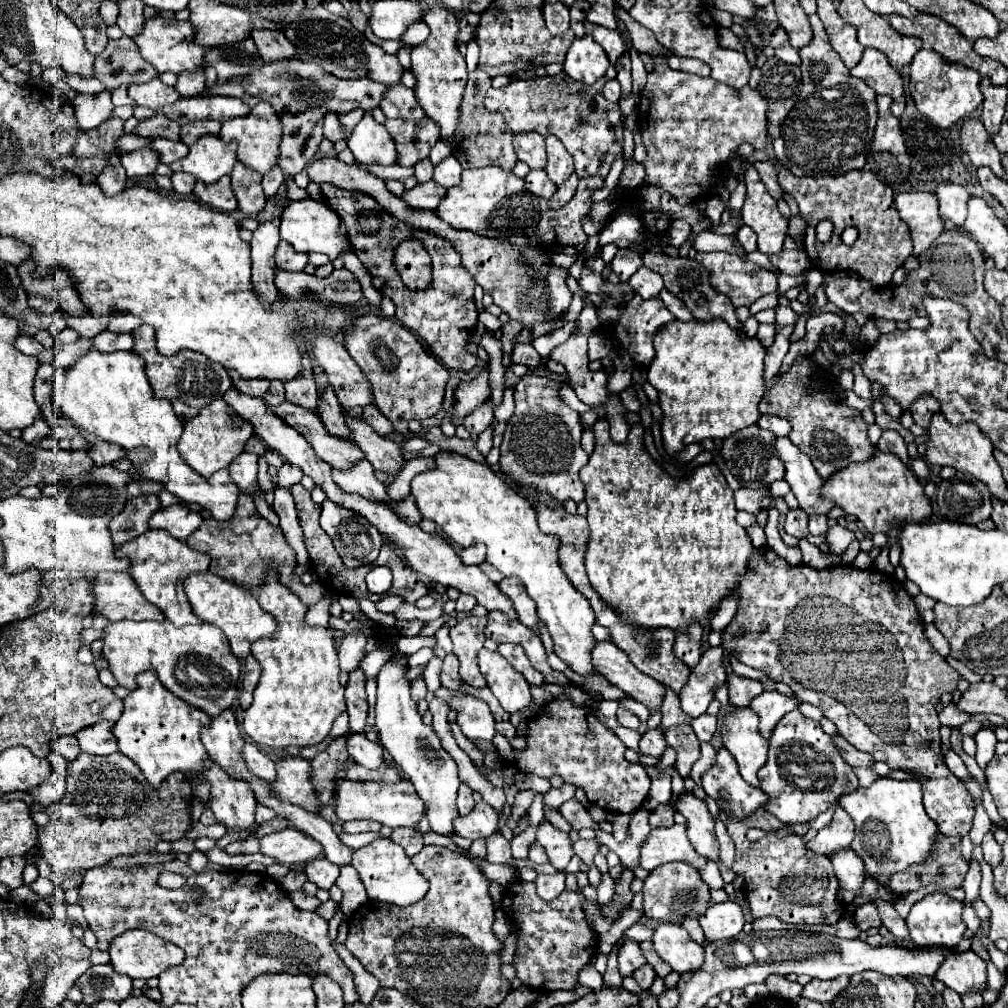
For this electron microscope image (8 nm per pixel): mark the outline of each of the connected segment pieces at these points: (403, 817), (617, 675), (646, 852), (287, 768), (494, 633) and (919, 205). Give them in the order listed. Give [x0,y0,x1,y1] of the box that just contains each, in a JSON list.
[[335,779,425,827],[593,641,665,713],[641,825,707,871],[269,757,319,811],[485,611,569,687],[895,191,943,257]]

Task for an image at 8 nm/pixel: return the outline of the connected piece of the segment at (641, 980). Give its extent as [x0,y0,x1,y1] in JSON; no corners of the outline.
[633,965,657,991]

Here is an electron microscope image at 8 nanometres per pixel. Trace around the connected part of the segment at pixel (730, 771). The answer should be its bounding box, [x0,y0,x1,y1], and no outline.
[701,747,767,819]

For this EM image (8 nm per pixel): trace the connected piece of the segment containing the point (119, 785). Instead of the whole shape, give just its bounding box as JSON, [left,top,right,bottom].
[39,751,193,875]

